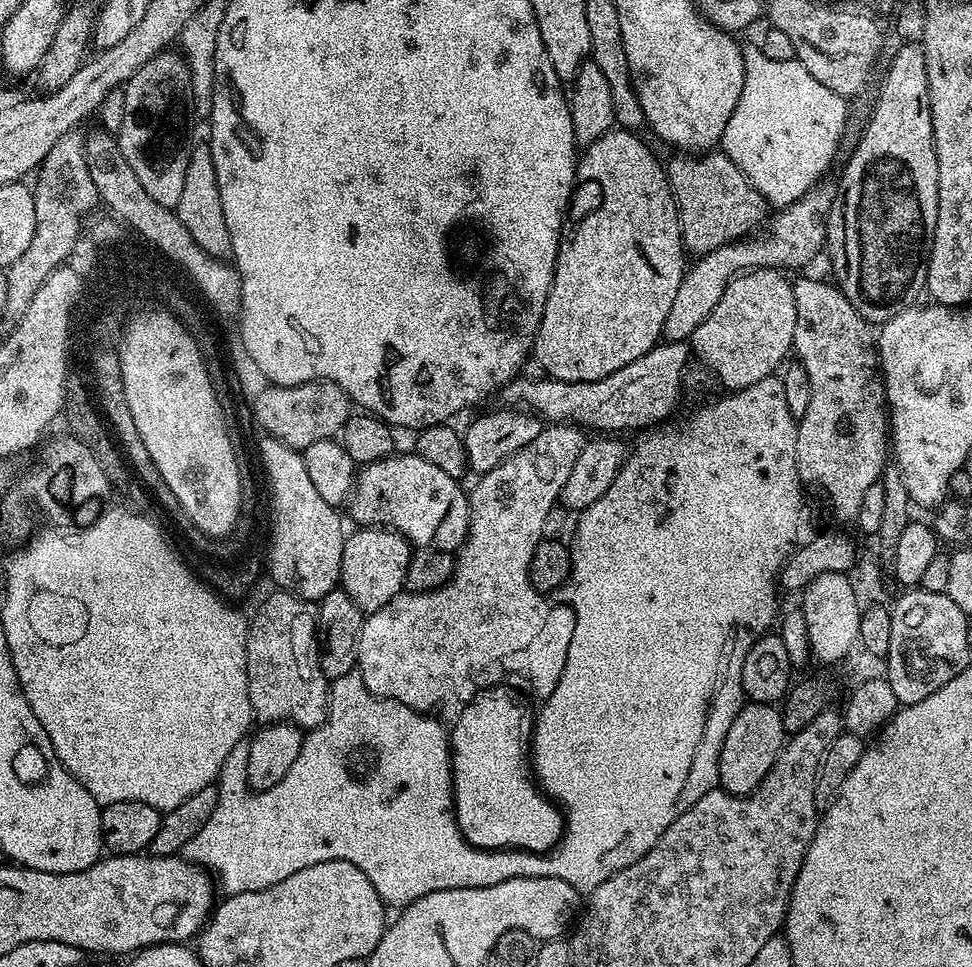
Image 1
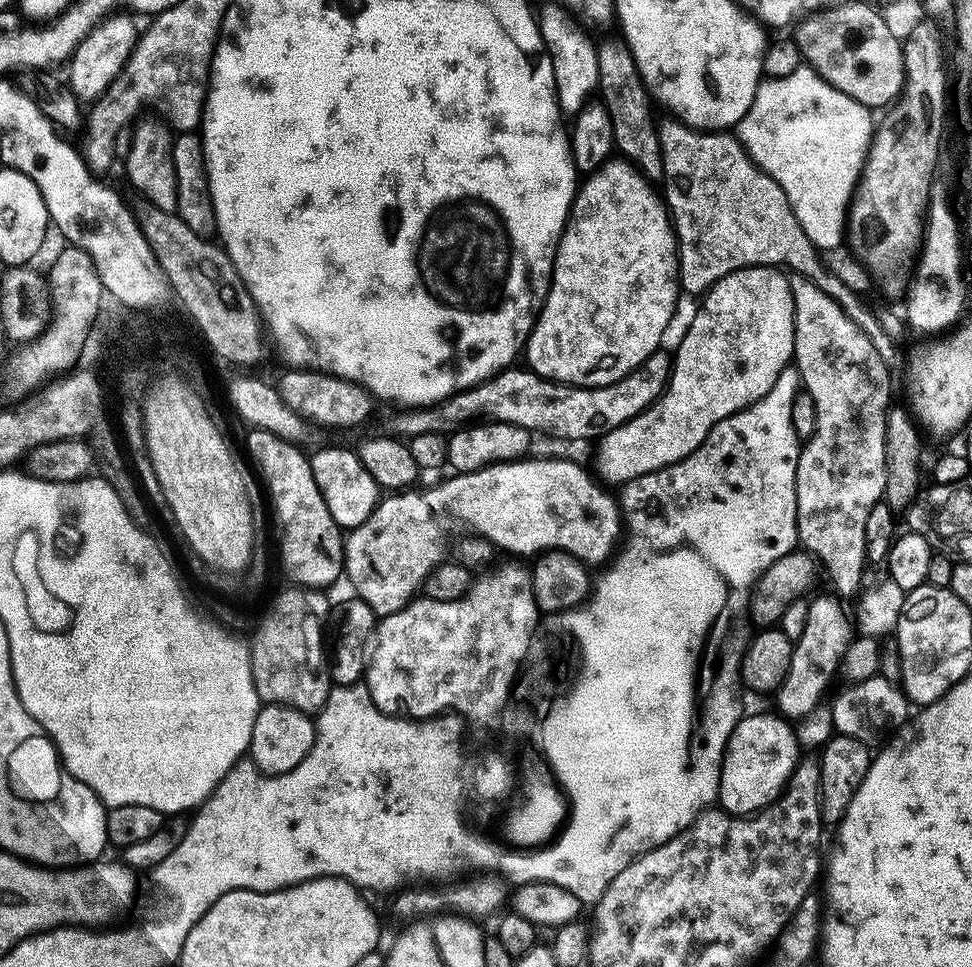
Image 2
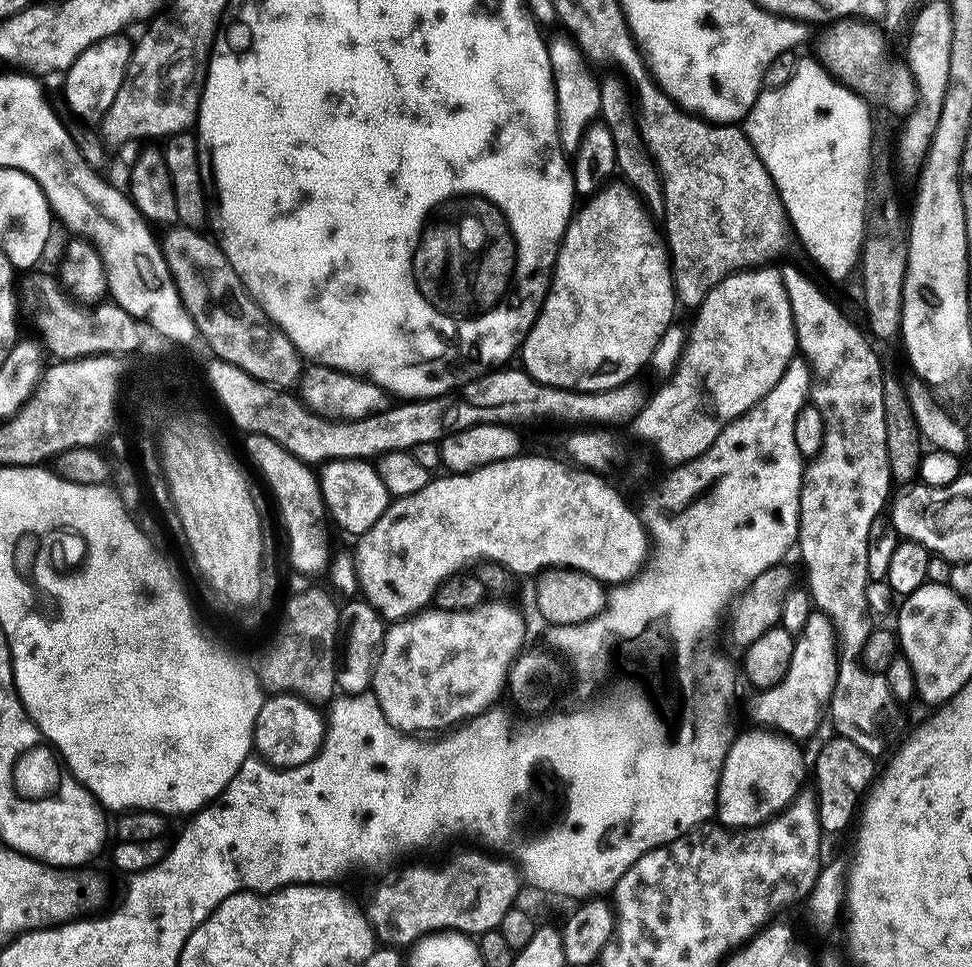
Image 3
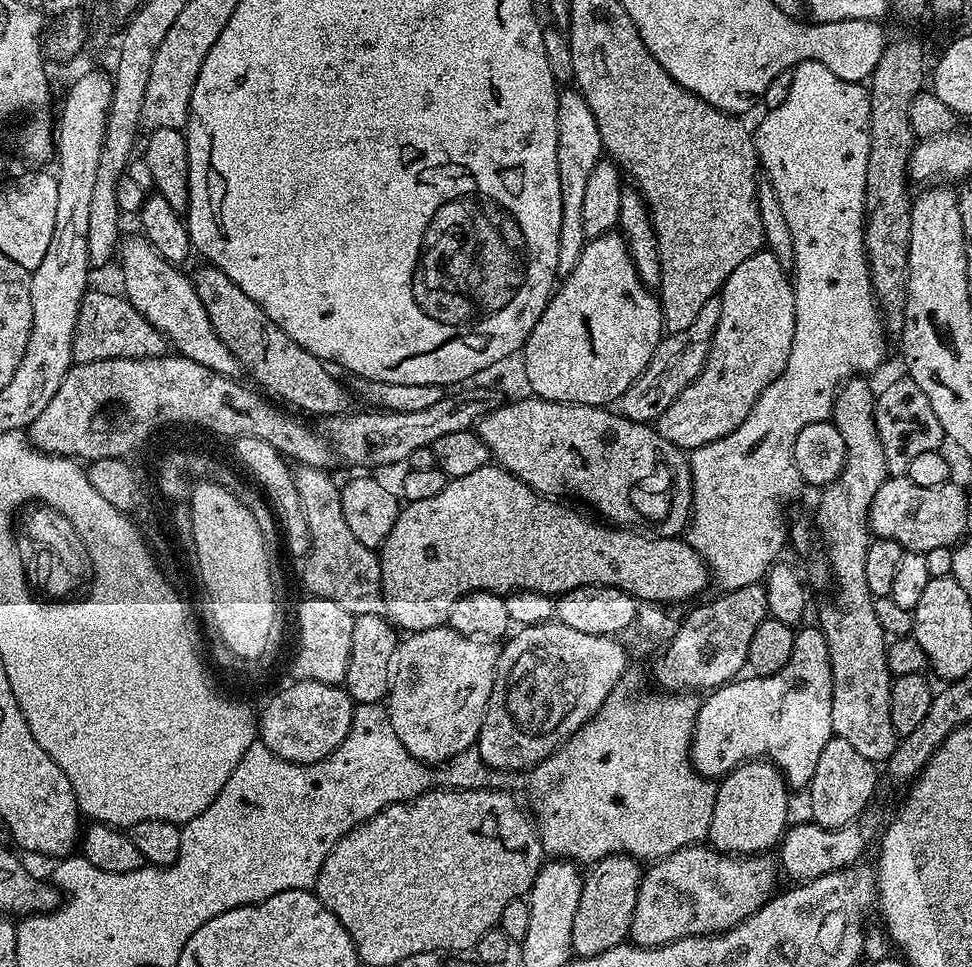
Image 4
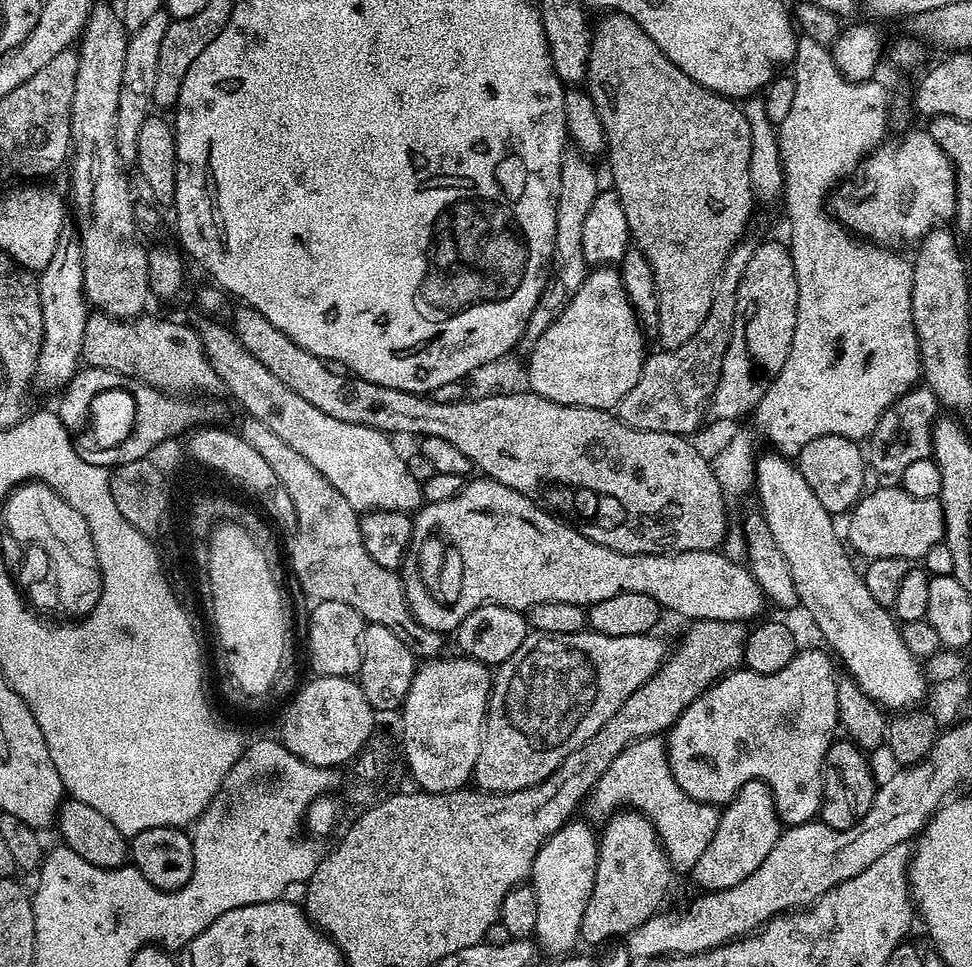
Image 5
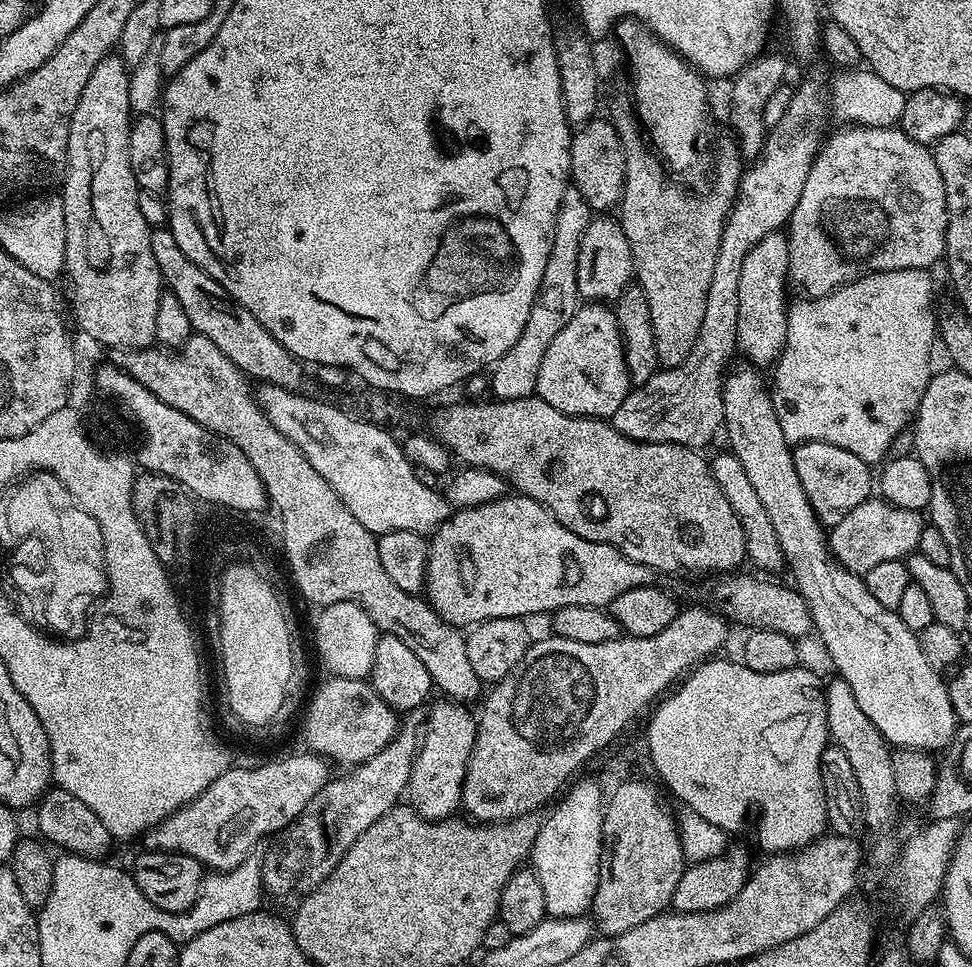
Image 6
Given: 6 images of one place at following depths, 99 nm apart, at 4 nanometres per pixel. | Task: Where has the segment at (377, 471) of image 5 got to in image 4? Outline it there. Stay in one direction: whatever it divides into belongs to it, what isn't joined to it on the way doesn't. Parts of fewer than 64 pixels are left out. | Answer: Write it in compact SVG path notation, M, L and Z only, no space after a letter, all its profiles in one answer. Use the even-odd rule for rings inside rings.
M135 235L128 241L125 239L118 248L120 276L124 279L123 295L159 332L164 333L179 355L198 362L198 366L206 366L206 370L239 377L242 369L238 358L230 354L230 348L222 342L222 338L218 338L214 326L210 326L210 316L206 314L206 306L202 306L198 299L193 277L182 276L181 269L166 262L166 258L162 258L162 254L158 254L143 235Z

